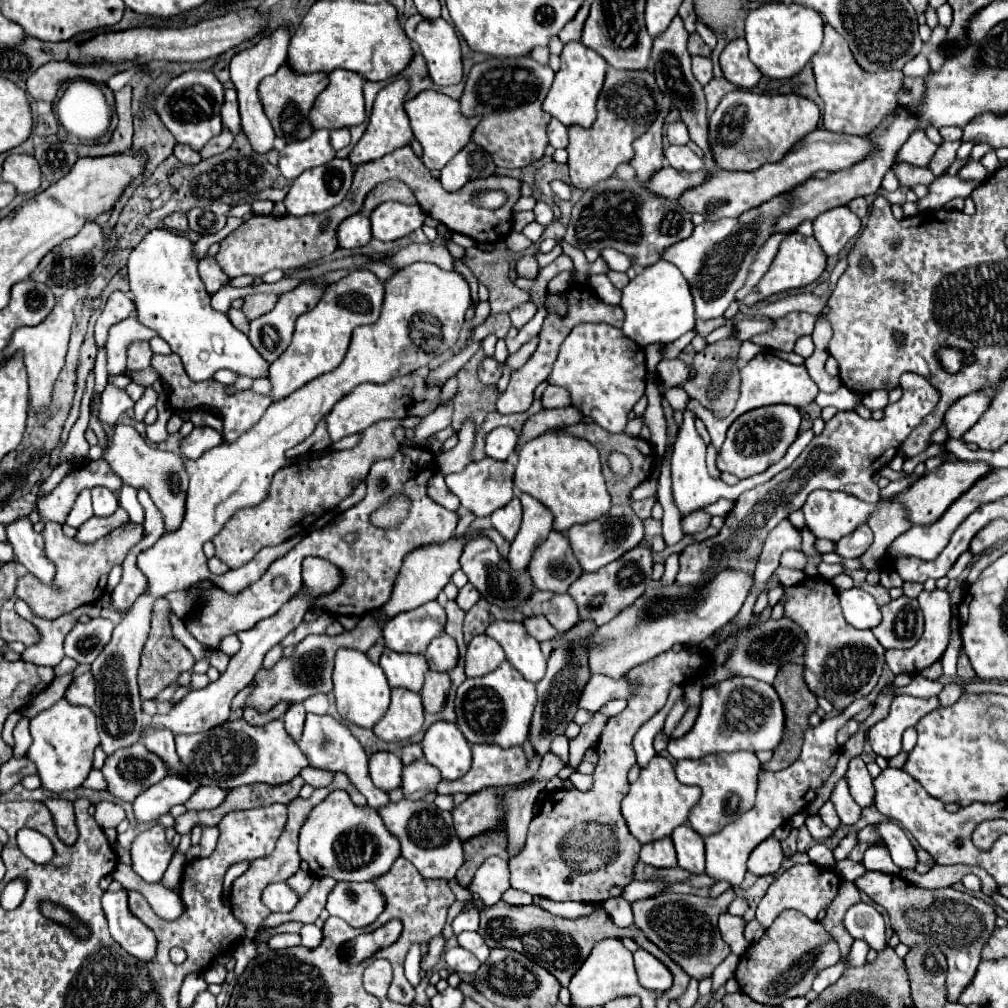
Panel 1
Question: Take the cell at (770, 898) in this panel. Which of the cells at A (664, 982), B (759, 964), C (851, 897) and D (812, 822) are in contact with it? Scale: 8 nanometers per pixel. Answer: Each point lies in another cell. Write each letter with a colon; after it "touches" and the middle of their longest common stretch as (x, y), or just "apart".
A: apart
B: touches (792, 909)
C: touches (835, 895)
D: apart

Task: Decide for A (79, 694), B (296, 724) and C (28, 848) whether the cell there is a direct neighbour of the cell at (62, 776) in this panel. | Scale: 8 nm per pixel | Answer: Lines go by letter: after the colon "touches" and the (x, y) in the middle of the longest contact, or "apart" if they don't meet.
A: touches (76, 705)
B: apart
C: apart

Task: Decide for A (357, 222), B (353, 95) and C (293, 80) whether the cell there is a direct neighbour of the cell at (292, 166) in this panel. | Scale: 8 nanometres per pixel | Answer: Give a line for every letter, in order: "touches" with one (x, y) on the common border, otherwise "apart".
A: apart
B: touches (322, 128)
C: touches (301, 139)

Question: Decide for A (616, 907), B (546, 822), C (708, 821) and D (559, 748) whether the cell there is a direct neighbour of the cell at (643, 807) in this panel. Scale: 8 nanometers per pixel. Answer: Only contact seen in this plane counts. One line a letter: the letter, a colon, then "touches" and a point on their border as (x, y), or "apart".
A: apart
B: touches (624, 818)
C: touches (688, 785)
D: apart

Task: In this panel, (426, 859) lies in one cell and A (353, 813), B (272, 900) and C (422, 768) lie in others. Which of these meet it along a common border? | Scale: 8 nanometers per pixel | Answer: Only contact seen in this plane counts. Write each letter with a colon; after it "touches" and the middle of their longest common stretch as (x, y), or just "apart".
A: touches (389, 831)
B: apart
C: touches (413, 800)

